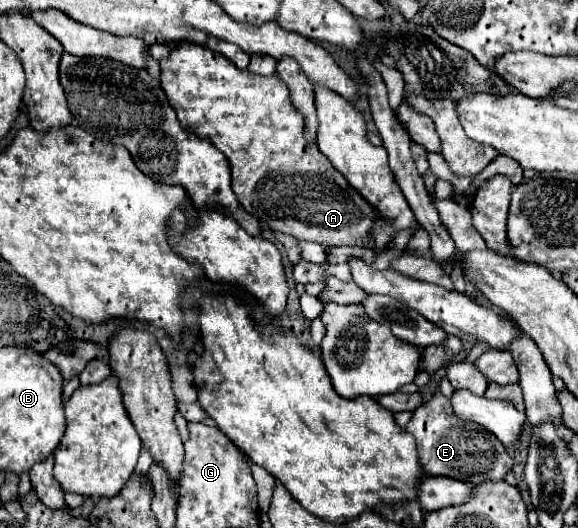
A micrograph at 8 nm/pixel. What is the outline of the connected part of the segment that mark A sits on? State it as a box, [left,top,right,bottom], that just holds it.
[160,41,376,247]

